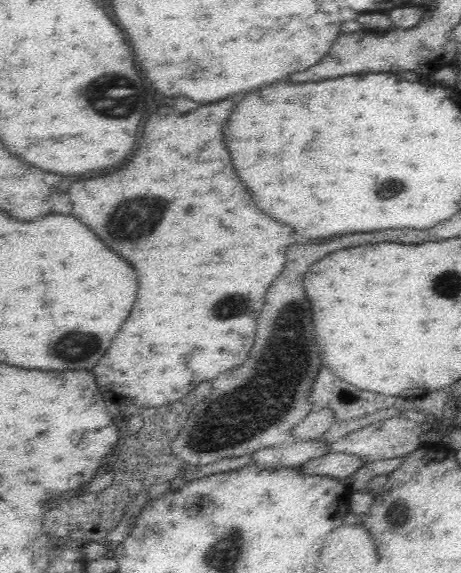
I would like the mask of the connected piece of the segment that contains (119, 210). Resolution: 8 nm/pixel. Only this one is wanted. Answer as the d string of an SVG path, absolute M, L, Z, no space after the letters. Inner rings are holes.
M220 100L220 102L214 102L214 104L206 104L206 106L198 108L198 110L192 110L190 114L184 114L184 116L174 116L170 112L170 114L160 114L164 120L156 120L156 114L152 114L152 118L146 122L146 126L142 130L142 138L138 142L138 150L128 158L128 162L118 172L110 172L106 176L74 182L68 188L70 196L72 196L72 202L74 202L72 204L72 216L76 216L86 226L90 226L90 230L94 230L94 234L98 234L112 250L116 250L120 256L124 256L128 262L132 262L132 266L138 272L140 290L138 290L138 300L136 300L136 304L132 308L132 314L126 318L124 326L120 328L120 332L114 338L108 354L104 354L100 364L96 364L96 368L92 370L96 374L100 390L104 394L108 394L112 398L112 402L118 402L118 400L126 398L130 404L136 404L136 406L144 408L174 404L180 398L184 398L200 382L214 380L222 372L244 364L248 354L250 354L250 348L252 348L254 336L256 336L256 320L258 320L258 314L260 314L260 310L264 306L266 290L274 282L274 278L278 278L280 272L284 270L284 266L286 266L286 252L288 252L288 246L296 242L294 240L296 234L294 234L294 230L290 226L268 218L264 212L256 212L258 208L256 208L254 202L242 202L242 200L250 200L250 194L248 194L246 186L240 182L240 178L234 172L232 158L228 154L228 148L224 146L224 134L222 134L224 124L226 124L228 116L232 114L234 106L236 106L234 100ZM234 296L246 296L246 300L248 300L246 310L236 314L236 316L234 316Z

